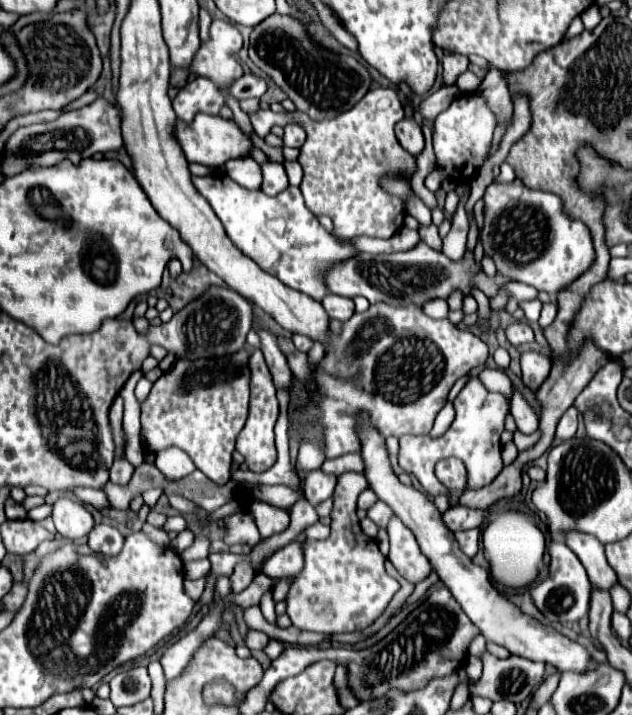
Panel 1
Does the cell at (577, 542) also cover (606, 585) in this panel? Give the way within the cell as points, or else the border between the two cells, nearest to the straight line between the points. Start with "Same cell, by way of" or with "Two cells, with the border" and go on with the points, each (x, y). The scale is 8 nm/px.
Same cell, by way of (582, 551), (605, 584)

